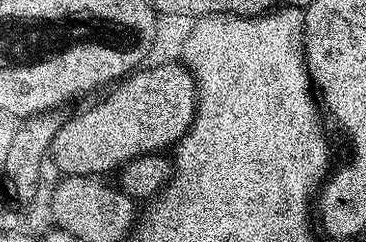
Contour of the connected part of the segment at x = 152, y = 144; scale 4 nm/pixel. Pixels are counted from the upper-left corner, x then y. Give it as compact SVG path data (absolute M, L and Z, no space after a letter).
M178 62L175 63L163 63L160 67L149 68L148 71L136 70L118 82L111 89L113 91L96 107L84 115L75 115L72 119L64 118L57 133L53 133L49 148L49 163L51 159L52 165L59 170L58 174L103 177L106 176L106 171L113 171L138 155L159 153L163 151L162 147L178 142L194 119L197 97L191 76Z

